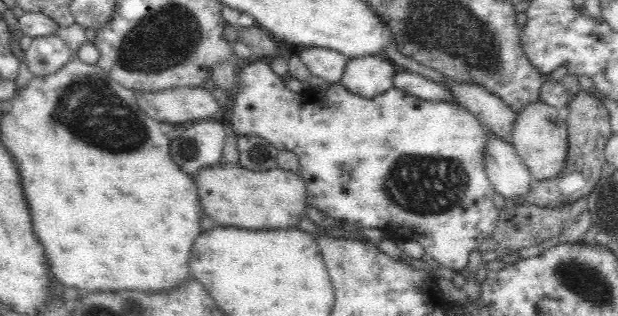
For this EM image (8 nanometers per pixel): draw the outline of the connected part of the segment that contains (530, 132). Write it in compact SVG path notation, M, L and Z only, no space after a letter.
M535 102L521 110L515 118L515 129L510 143L515 147L522 163L528 167L535 181L558 179L567 163L569 135L567 121L559 117L559 111L547 103Z

